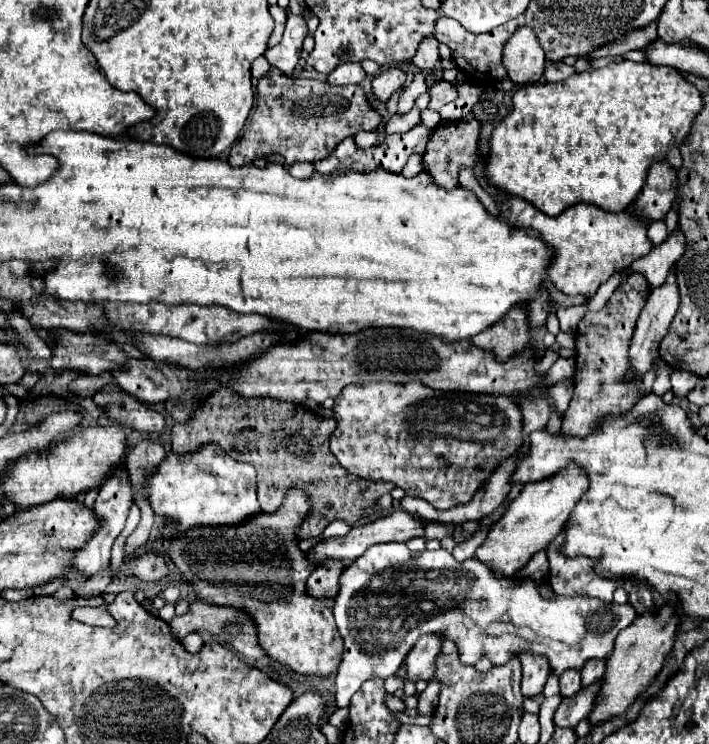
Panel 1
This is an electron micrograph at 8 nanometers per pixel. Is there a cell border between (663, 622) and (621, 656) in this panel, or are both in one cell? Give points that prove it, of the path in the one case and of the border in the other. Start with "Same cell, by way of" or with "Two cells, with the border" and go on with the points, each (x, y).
Same cell, by way of (629, 652)

